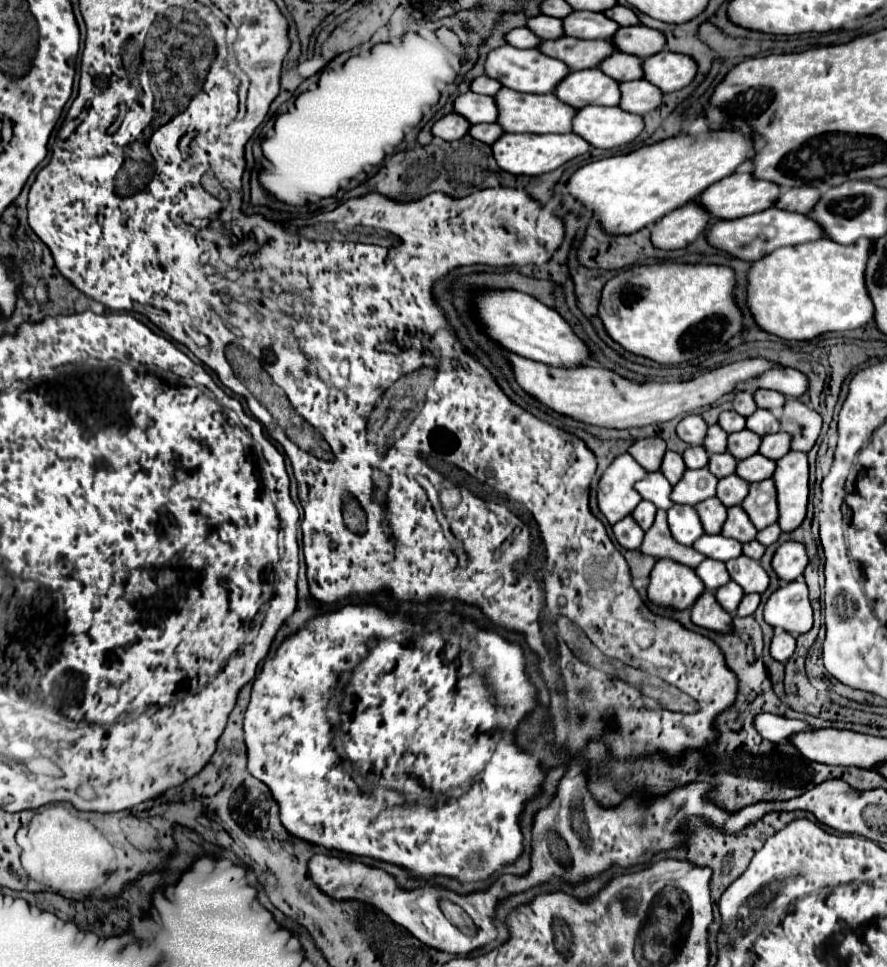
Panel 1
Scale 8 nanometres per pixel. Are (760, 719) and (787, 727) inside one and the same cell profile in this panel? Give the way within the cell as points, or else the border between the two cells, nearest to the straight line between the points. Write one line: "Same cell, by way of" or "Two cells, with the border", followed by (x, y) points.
Same cell, by way of (774, 724)

